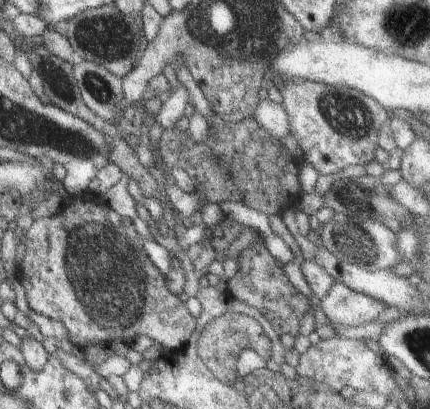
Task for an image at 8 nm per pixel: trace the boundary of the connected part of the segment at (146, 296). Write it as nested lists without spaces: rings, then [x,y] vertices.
[[[72,195],[71,197],[69,202],[61,202],[58,213],[48,216],[47,218],[36,218],[29,228],[23,229],[22,235],[16,238],[18,242],[25,245],[23,260],[21,260],[21,264],[18,265],[17,280],[25,290],[25,300],[27,300],[29,309],[52,321],[60,322],[67,331],[67,340],[69,340],[72,346],[75,345],[82,349],[95,344],[105,347],[105,344],[111,344],[111,342],[123,342],[123,344],[131,345],[135,337],[142,335],[149,337],[153,342],[157,342],[157,344],[161,344],[161,347],[166,350],[179,350],[179,348],[182,348],[183,344],[187,342],[189,336],[193,333],[197,320],[191,317],[184,303],[180,302],[177,296],[169,292],[165,287],[163,275],[153,266],[143,251],[141,240],[139,240],[140,236],[135,231],[135,228],[133,228],[131,219],[122,218],[117,212],[110,210],[101,198],[91,198],[89,195]]]

